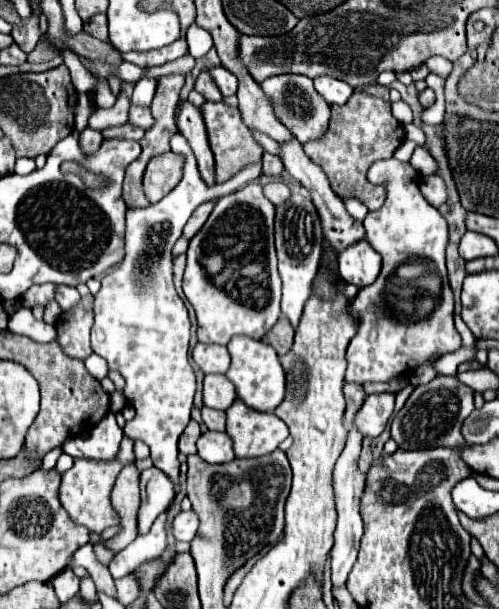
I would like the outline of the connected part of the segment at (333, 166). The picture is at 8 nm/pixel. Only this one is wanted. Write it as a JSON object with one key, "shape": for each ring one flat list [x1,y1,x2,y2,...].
{"shape":[[355,92,347,104,331,106,327,132,321,138,303,144,303,148,305,154,309,154,309,158,325,170,331,188,339,196,355,196,369,210,377,210,379,206,383,206,387,194,385,186,373,186,367,182,367,168,377,160,391,158,393,152,401,146,403,138,405,130,393,118,389,102,363,92]]}

